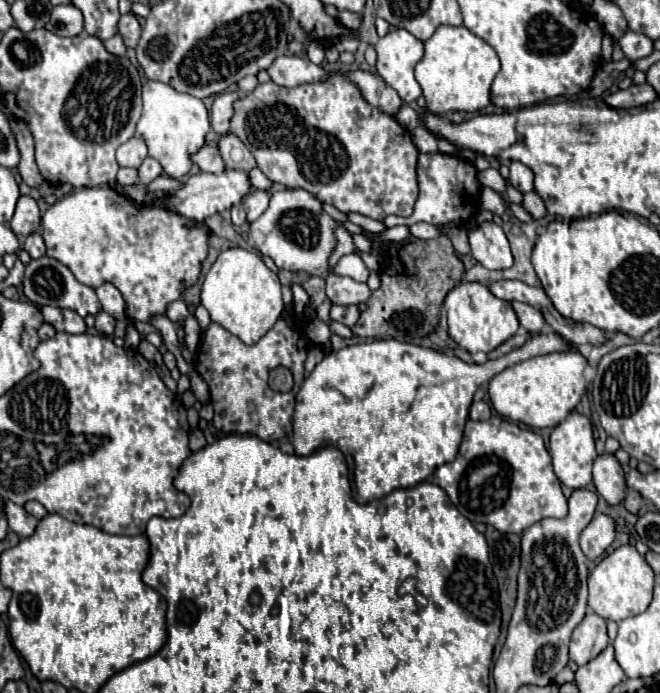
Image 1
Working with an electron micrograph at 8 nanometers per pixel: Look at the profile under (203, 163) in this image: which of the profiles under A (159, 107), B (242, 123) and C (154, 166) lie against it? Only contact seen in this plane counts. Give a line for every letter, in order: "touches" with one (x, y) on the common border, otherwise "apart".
A: touches (195, 152)
B: apart
C: apart

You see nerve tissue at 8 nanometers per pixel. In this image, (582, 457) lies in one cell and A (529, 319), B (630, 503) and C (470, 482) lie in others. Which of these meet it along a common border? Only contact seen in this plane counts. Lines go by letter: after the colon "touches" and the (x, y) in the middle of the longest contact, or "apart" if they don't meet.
A: apart
B: apart
C: touches (553, 470)

